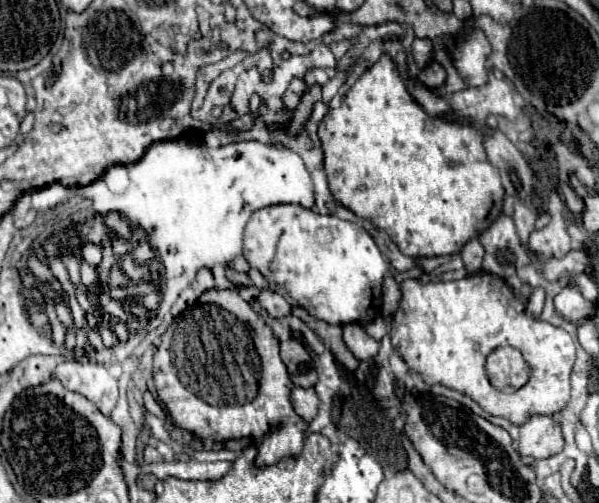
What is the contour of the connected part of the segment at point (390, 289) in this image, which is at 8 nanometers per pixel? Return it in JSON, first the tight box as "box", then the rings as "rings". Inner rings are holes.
{"box":[383,276,401,318],"rings":[[[387,276],[385,282],[383,282],[383,318],[387,316],[393,316],[399,308],[399,300],[401,300],[401,290],[399,290],[399,284],[395,282],[393,276]]]}

